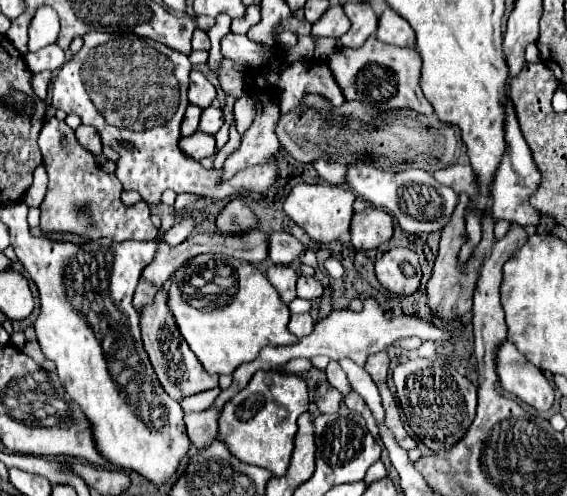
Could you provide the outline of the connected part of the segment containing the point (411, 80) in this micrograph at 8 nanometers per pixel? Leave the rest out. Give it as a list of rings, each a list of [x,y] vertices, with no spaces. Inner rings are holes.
[[[369,37],[359,49],[341,47],[339,51],[331,53],[327,65],[339,83],[345,101],[365,101],[381,111],[413,109],[423,115],[433,115],[433,107],[419,87],[421,57],[417,49],[395,47],[379,41],[377,37]]]

